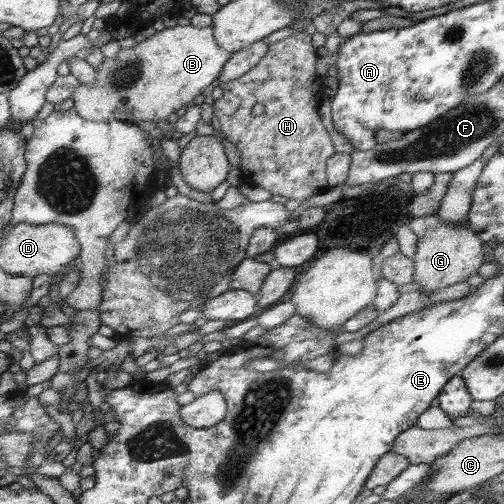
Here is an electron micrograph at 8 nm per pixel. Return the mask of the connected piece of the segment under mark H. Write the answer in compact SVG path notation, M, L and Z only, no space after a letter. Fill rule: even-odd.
M304 31L292 34L268 46L268 52L262 60L240 78L223 82L222 97L215 99L214 116L220 123L220 132L224 132L227 139L238 147L240 152L241 185L263 188L271 195L279 195L289 200L306 202L309 198L322 194L326 190L327 161L330 150L334 152L334 144L330 142L330 134L324 128L318 106L322 100L322 92L314 94L312 100L312 86L322 86L316 78L316 48L310 44L310 35ZM258 104L264 105L264 114L252 116L251 108Z

